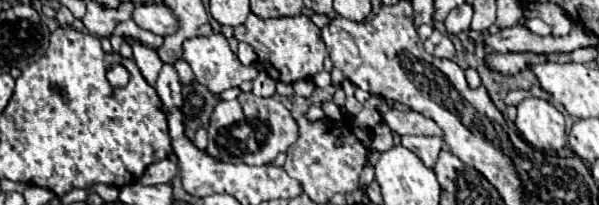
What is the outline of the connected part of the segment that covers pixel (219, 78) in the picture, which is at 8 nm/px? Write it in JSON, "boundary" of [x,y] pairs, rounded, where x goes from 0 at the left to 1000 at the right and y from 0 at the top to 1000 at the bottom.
{"boundary":[[[354,166],[354,176],[334,176],[334,185],[317,185],[304,215],[304,293],[311,293],[334,410],[341,410],[351,449],[364,459],[381,429],[397,429],[407,390],[424,390],[427,361],[434,351],[431,312],[421,322],[404,322],[397,273],[384,244],[381,195],[371,166]]]}

